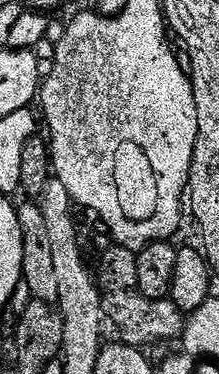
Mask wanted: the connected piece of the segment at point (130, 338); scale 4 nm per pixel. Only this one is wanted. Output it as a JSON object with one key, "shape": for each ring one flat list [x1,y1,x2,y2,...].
{"shape":[[111,245,97,265,97,283,103,297,104,318,115,325,121,337,120,342,135,348,148,347,153,343,180,338,186,329,186,316,170,298,147,300,140,293,136,250,123,245]]}

